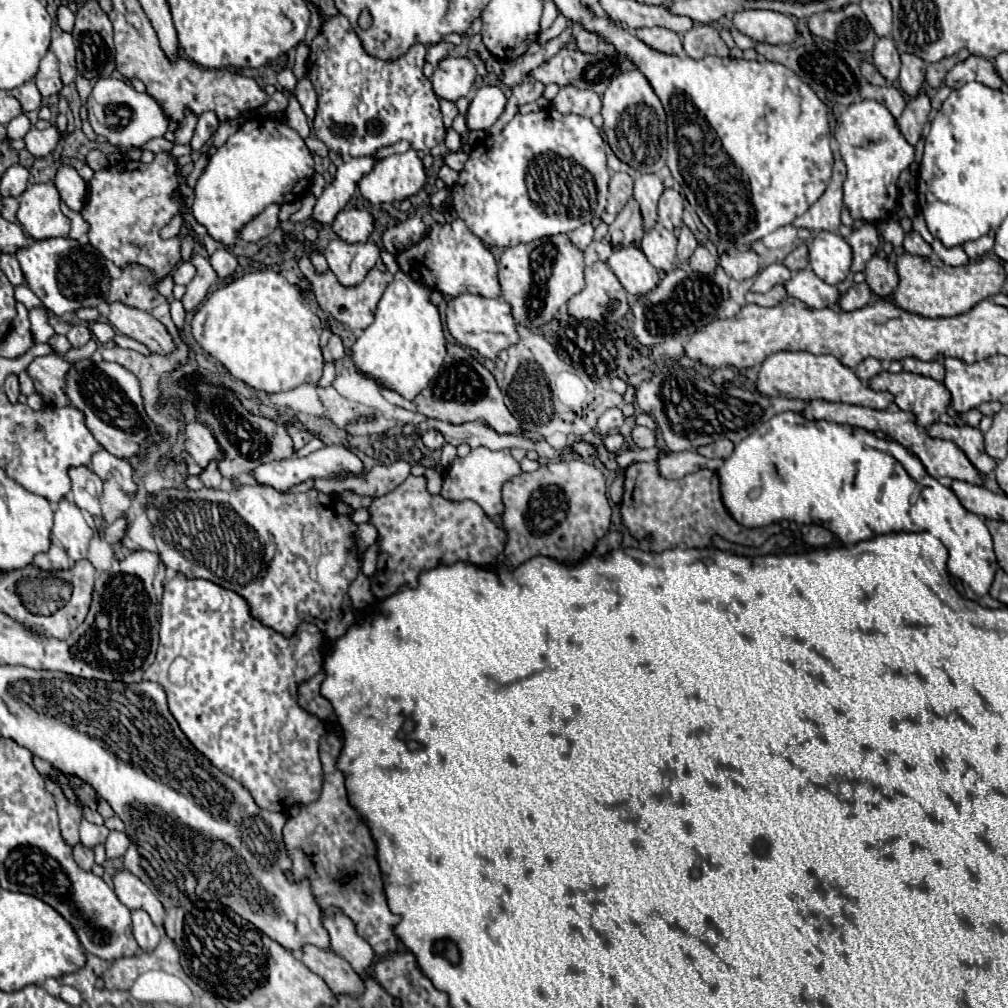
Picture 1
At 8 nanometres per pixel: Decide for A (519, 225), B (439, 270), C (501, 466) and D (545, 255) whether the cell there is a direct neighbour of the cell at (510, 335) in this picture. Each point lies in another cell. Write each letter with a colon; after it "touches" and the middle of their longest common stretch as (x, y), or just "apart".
A: apart
B: touches (478, 294)
C: apart
D: touches (510, 309)

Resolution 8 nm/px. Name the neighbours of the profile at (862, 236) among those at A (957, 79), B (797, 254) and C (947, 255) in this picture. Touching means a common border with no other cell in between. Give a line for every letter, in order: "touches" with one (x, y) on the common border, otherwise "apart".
A: apart
B: apart
C: apart

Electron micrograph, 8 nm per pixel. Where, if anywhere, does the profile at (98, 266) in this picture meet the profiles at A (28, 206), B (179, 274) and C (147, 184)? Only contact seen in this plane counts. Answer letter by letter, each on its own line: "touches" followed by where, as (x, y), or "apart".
A: touches (49, 237)
B: apart
C: touches (98, 250)

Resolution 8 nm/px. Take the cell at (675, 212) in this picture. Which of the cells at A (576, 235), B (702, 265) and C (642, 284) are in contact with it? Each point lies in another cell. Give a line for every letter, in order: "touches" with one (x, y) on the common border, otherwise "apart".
A: apart
B: apart
C: apart

